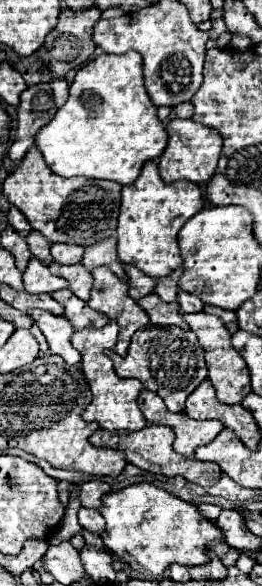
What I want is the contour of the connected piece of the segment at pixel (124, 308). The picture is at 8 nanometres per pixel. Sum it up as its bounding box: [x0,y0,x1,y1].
[88,267,148,355]

